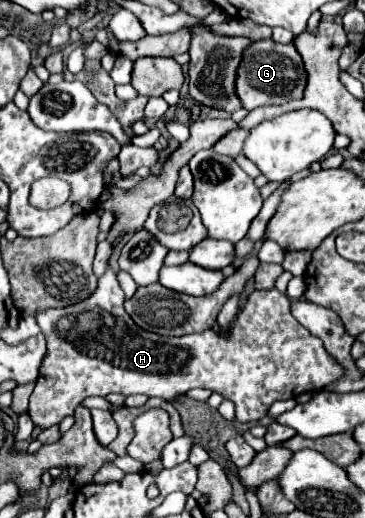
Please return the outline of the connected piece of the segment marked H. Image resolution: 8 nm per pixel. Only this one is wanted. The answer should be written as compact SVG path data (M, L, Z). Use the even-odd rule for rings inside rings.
M108 268L90 298L66 308L50 308L36 314L36 322L48 342L48 352L42 362L40 378L30 396L28 408L28 414L36 428L50 428L54 424L60 424L66 416L72 416L78 404L88 396L146 394L174 400L192 388L210 388L212 392L222 394L226 400L232 400L236 406L238 422L260 422L268 416L268 410L276 400L294 398L294 388L296 396L302 392L316 392L342 374L342 368L328 356L322 342L312 336L302 324L298 324L290 314L290 300L278 288L254 290L248 296L244 308L230 324L228 340L220 338L214 330L180 338L166 338L146 332L134 324L122 304L124 292L116 280L116 274L112 272L112 268Z

